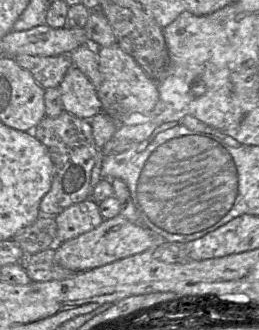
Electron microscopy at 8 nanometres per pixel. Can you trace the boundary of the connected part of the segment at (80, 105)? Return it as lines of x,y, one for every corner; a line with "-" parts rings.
72,66
59,84
64,111
90,120
102,111
97,90
77,67

